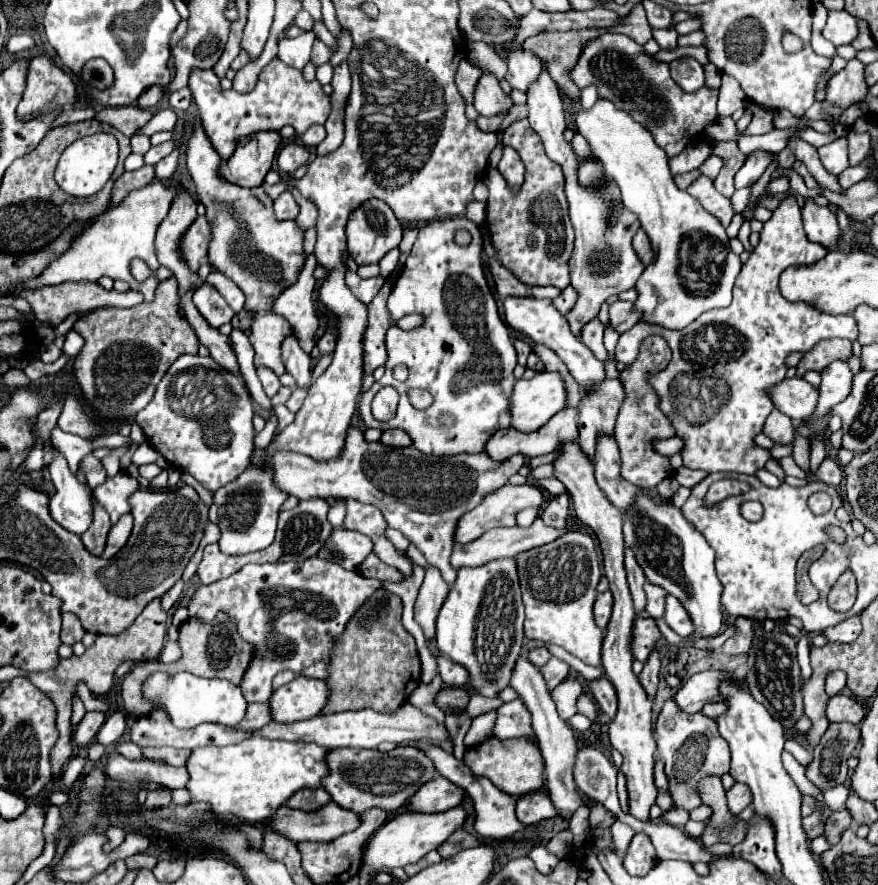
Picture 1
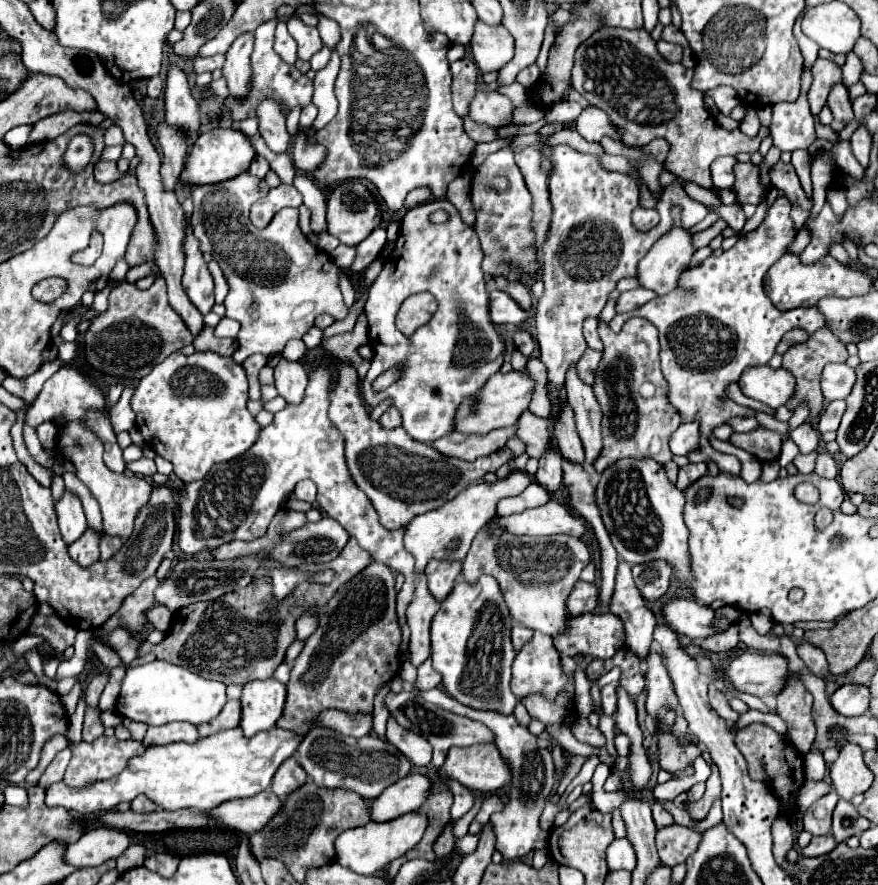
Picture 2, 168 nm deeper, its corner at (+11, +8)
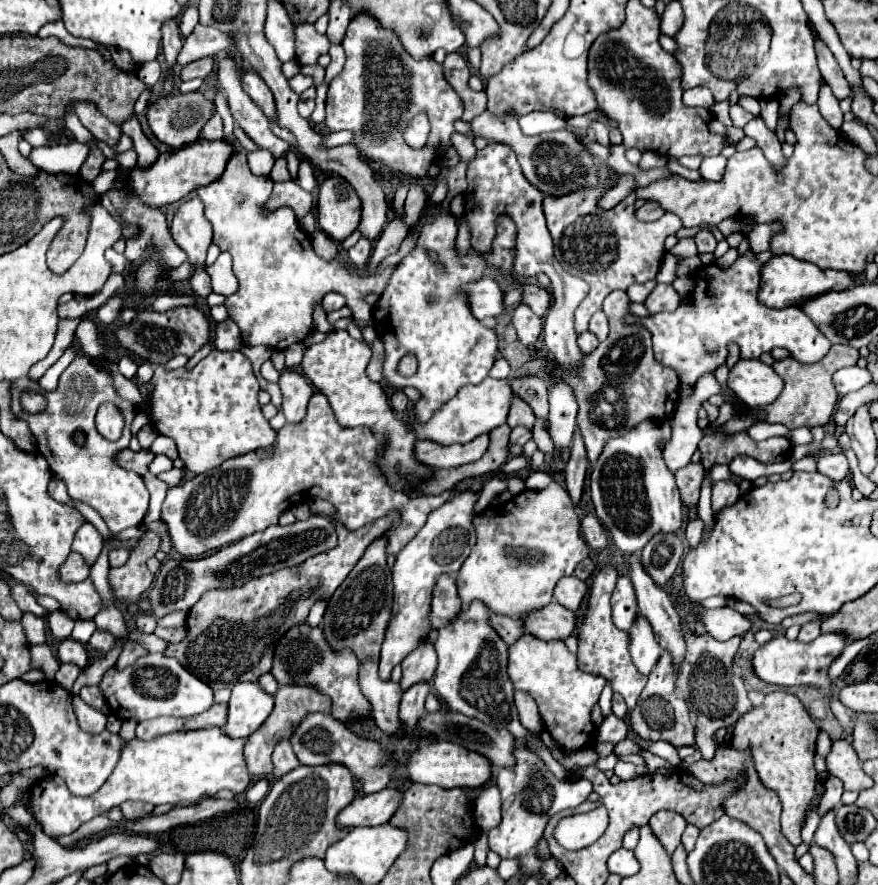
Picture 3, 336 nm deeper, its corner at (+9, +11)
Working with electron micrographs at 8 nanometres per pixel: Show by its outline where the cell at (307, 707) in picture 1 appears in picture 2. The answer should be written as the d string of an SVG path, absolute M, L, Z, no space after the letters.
M267 679L267 681L251 681L249 685L245 685L243 695L241 695L241 729L247 737L263 731L263 729L273 729L279 721L279 717L283 715L283 705L285 705L285 697L287 697L287 687L277 681L277 679Z

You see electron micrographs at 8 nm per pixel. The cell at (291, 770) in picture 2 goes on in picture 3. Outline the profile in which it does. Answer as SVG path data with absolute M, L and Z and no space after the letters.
M289 740L277 742L275 752L273 752L273 764L275 764L275 770L273 770L275 776L283 776L283 774L287 774L287 772L291 772L293 768L299 766L297 756L293 754L293 748L291 748Z

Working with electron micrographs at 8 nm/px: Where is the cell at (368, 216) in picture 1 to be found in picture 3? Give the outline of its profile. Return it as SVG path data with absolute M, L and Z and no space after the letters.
M339 176L321 182L317 194L317 224L333 240L345 240L361 220L361 200Z

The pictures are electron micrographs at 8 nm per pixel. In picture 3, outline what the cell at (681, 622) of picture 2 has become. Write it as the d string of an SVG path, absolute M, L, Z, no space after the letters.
M717 608L717 610L699 610L699 620L703 620L707 632L715 640L729 640L733 636L743 636L751 630L751 620L733 608Z

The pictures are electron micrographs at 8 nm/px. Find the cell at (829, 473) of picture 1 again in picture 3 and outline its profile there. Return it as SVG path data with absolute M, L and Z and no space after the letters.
M823 452L817 458L817 470L821 474L825 474L827 478L831 478L833 482L841 482L851 474L847 458L843 454L837 454L837 452Z

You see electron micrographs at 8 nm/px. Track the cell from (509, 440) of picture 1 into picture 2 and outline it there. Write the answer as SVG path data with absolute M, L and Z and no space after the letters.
M515 427L495 429L485 435L465 435L465 433L451 433L441 437L439 441L431 443L437 451L447 457L459 457L463 461L475 461L477 457L489 455L505 447L505 443L515 437Z

